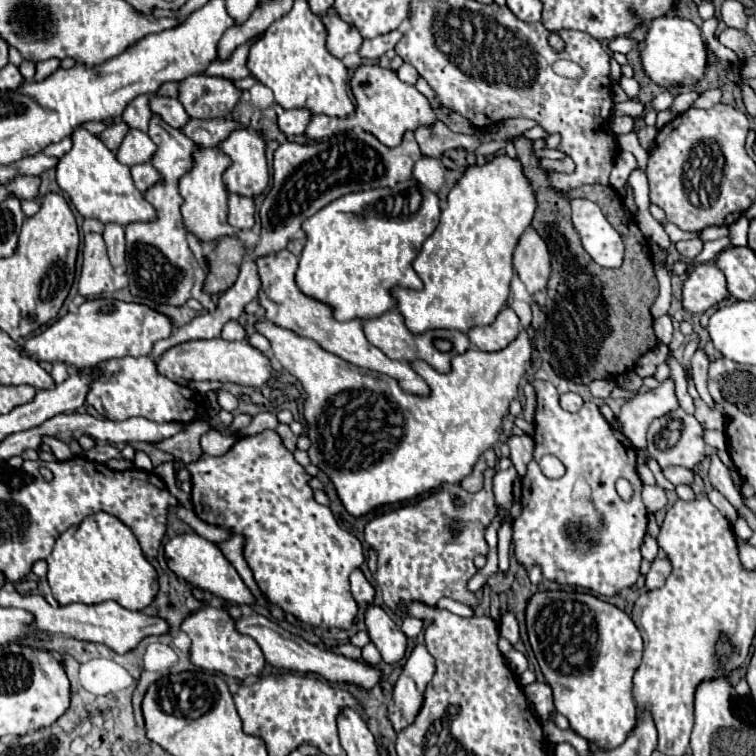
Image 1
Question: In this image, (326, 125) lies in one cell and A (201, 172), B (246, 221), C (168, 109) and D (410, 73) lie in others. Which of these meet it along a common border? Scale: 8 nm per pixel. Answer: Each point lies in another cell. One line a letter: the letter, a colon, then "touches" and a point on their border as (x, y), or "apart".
A: apart
B: apart
C: apart
D: touches (402, 80)

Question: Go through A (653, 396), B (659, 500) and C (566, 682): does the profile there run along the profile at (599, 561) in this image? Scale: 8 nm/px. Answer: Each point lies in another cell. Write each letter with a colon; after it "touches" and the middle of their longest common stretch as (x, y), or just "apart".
A: touches (628, 438)
B: touches (643, 501)
C: touches (589, 592)

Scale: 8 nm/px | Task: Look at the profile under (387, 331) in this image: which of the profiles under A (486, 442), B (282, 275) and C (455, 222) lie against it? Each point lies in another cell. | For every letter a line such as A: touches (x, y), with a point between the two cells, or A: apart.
A: touches (436, 369)
B: touches (380, 349)
C: touches (425, 331)

